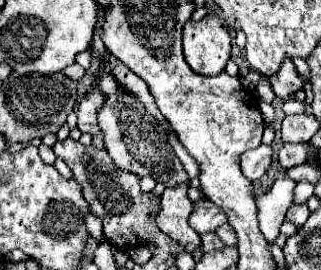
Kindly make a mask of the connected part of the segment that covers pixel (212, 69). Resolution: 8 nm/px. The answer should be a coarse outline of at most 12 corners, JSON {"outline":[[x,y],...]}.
{"outline":[[218,16],[188,20],[188,66],[218,74],[230,60],[230,34]]}

